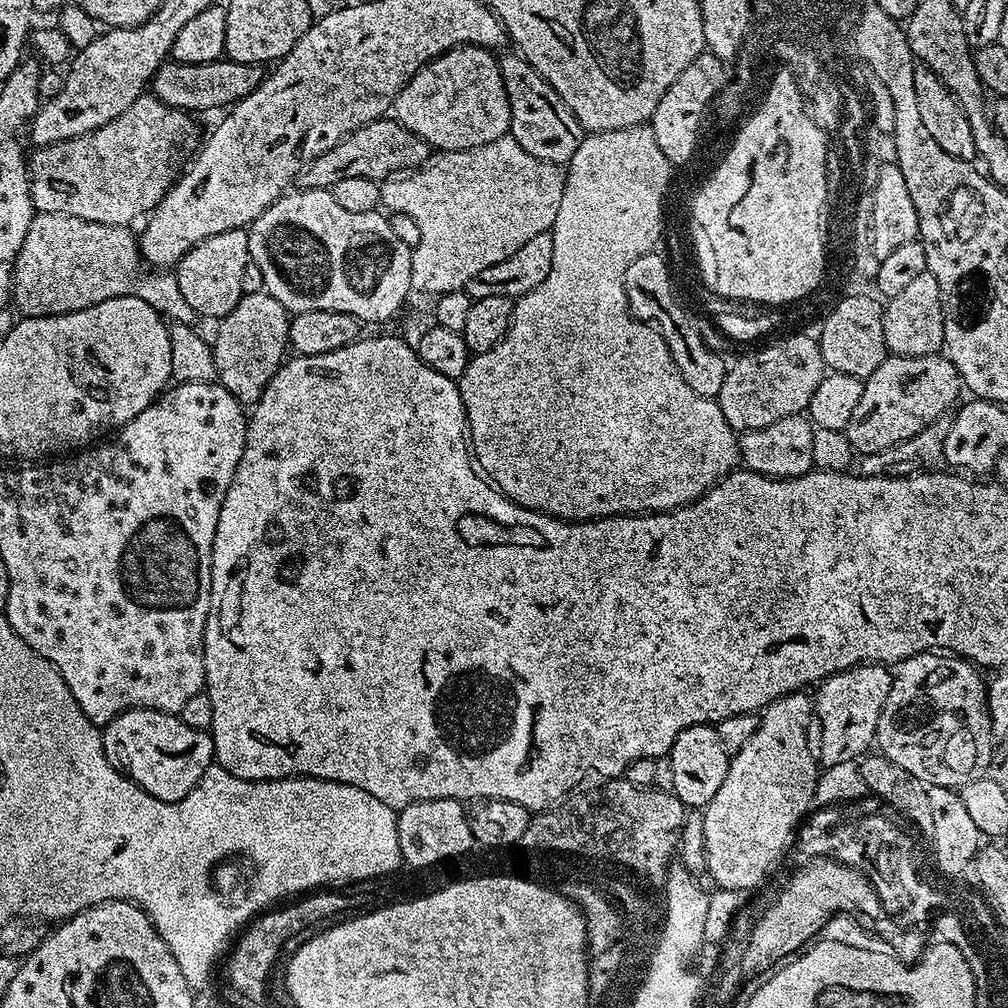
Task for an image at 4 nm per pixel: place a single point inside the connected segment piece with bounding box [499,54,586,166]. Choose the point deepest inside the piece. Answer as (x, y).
(541, 123)

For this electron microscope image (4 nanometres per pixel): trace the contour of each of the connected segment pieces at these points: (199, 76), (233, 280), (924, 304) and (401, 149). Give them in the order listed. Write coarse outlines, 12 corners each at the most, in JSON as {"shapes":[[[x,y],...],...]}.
{"shapes":[[[165,62],[150,92],[197,114],[248,97],[261,65]],[[243,228],[214,234],[174,275],[197,317],[238,306],[250,262]],[[929,272],[891,297],[884,341],[897,356],[944,346],[938,282]],[[395,118],[354,130],[311,160],[300,188],[383,182],[423,168],[425,140]]]}

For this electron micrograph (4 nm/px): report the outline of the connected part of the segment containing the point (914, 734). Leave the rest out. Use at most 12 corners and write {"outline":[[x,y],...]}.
{"outline":[[920,652],[895,669],[874,744],[933,788],[992,763],[986,680]]}

